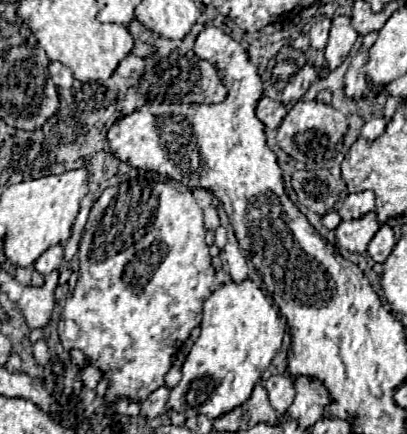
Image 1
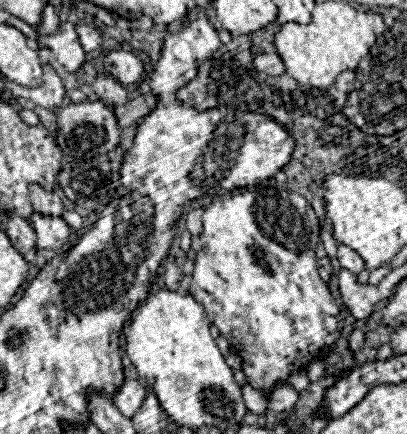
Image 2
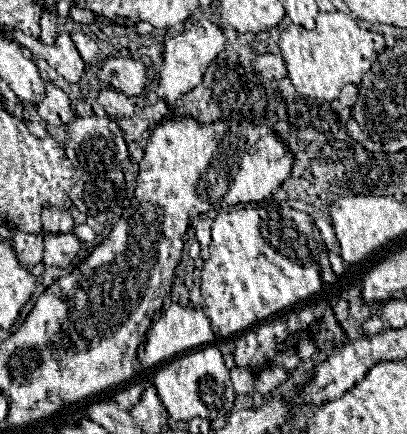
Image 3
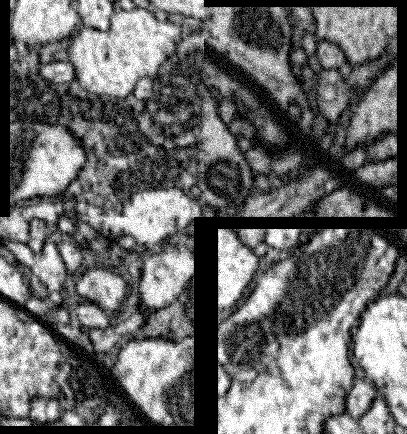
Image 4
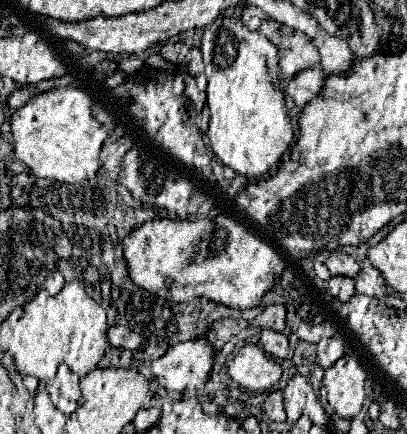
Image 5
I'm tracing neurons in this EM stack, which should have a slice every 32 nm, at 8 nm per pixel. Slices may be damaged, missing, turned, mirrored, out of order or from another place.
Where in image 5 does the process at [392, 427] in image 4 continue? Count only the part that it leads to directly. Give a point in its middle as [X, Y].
[297, 53]

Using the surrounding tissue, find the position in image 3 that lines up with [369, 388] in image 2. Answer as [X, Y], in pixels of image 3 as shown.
[368, 367]

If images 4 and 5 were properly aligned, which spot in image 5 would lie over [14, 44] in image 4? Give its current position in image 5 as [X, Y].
[149, 377]

